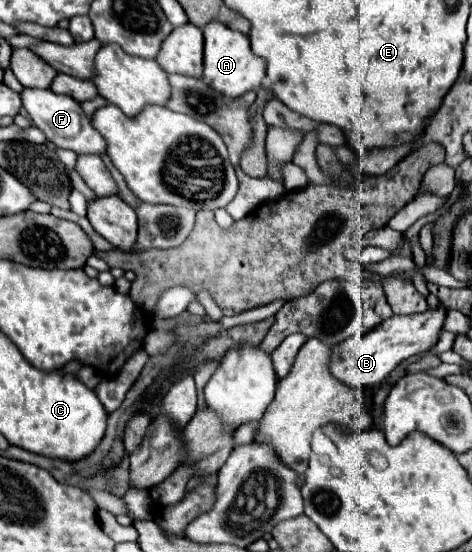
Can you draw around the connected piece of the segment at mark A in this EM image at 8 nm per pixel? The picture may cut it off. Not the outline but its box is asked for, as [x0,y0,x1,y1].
[200,22,266,98]

